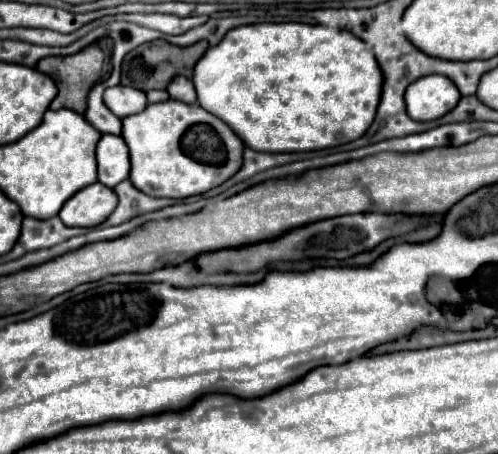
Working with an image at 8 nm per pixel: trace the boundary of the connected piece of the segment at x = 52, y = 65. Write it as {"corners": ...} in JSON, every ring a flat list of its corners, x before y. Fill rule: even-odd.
{"corners":[[109,36,89,44,87,48,83,48,81,52,73,54,73,56,49,56,49,58,43,58,37,62,37,70,43,72,43,74,51,74,55,84,57,84,57,96,55,100,51,102,51,110,61,110,61,108,69,108,77,114,83,114,85,108,87,108,87,94,89,90,107,80,109,74,111,74,111,62,109,62,109,50,103,50,107,46,113,46,113,40]]}

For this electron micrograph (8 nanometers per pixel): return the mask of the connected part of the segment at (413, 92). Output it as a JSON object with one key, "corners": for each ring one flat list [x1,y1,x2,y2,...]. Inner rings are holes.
{"corners":[[433,74,425,76,405,90,405,104,409,118,417,122,431,122,451,112,461,100,461,94,449,78]]}

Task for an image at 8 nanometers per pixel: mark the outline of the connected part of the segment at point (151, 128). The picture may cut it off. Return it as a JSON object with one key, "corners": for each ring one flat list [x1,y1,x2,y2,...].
{"corners":[[159,102,123,120,123,140,131,156,131,184,153,198,187,198,229,180,243,162,243,140,199,104]]}

